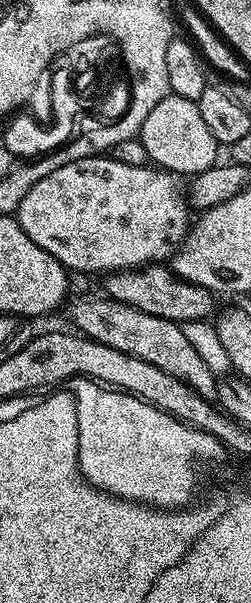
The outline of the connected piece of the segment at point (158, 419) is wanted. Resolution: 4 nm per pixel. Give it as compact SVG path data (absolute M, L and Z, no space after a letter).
M77 377L77 388L71 392L78 419L78 465L82 473L89 473L97 485L105 485L105 489L113 489L113 493L145 497L145 501L157 501L157 505L177 505L177 501L185 501L189 489L193 489L193 461L221 457L222 449L217 449L221 442L218 437L173 417L133 393L106 387L90 377Z

